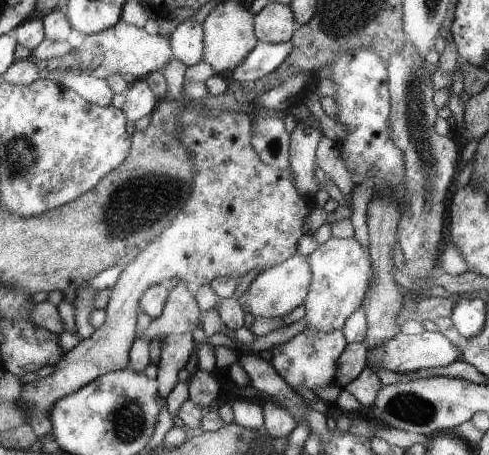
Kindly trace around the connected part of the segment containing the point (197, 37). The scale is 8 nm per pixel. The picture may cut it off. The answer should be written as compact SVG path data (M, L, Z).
M185 20L170 33L169 38L173 46L173 59L187 67L204 58L205 32L201 24Z

